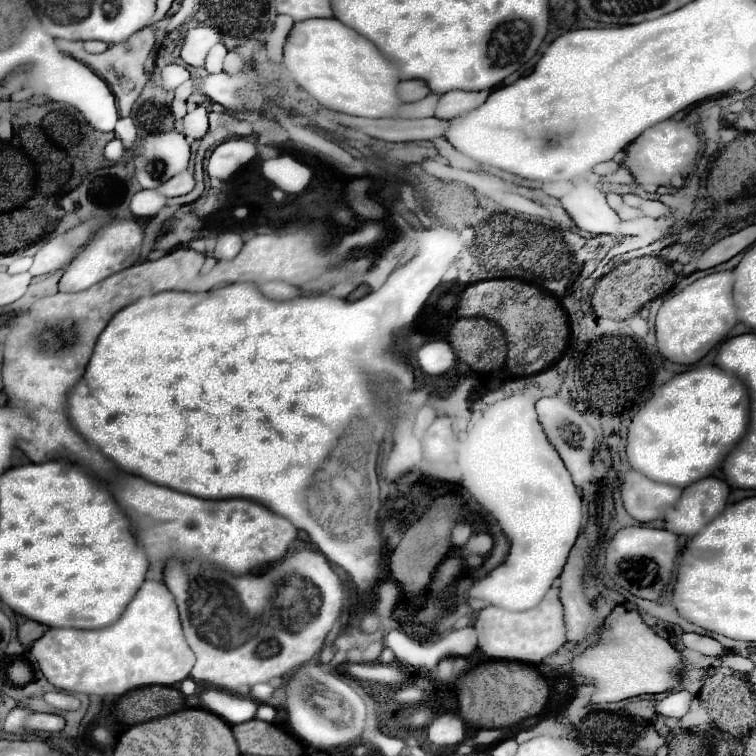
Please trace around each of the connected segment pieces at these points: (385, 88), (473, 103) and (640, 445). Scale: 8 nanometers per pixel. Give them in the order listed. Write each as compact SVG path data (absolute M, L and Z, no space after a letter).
M335 18L295 22L283 48L283 66L297 86L325 108L365 118L387 118L399 108L397 66L389 64L369 40Z
M489 90L485 92L447 92L439 98L435 108L435 118L447 120L461 116L463 112L471 112L477 106L481 106L489 96Z
M717 366L693 368L673 376L669 382L659 386L655 394L633 416L627 428L627 444L625 444L627 460L633 470L641 472L649 480L685 488L705 476L713 476L719 472L721 462L725 460L733 444L737 444L737 440L745 436L747 422L749 422L749 396L743 382L729 372L721 372L721 368Z

